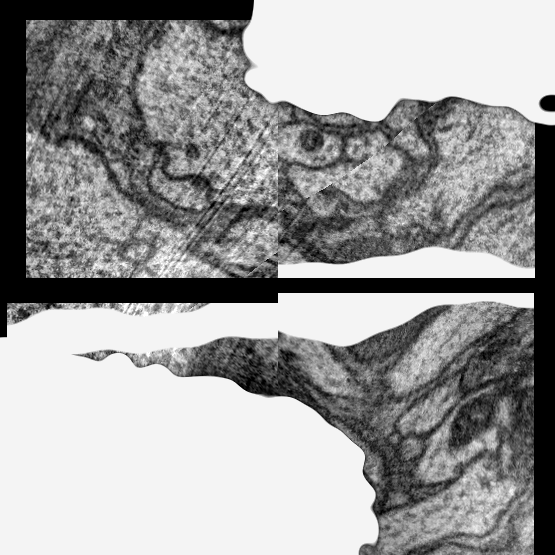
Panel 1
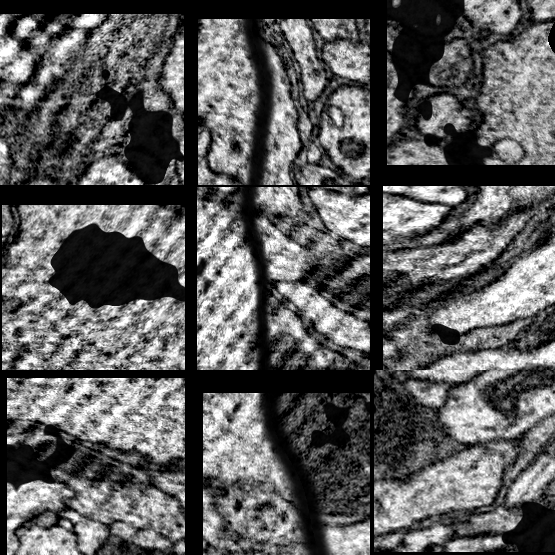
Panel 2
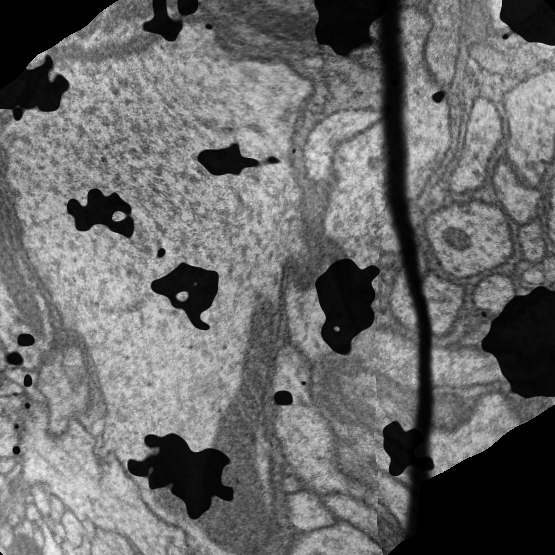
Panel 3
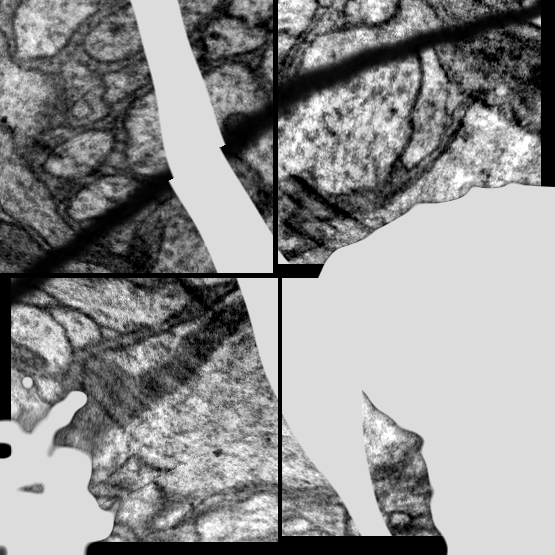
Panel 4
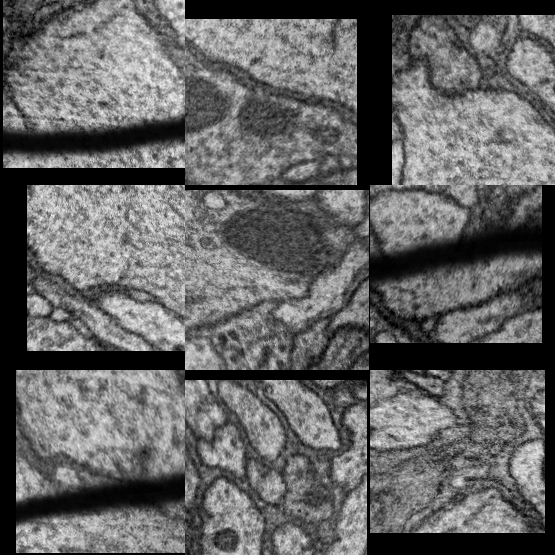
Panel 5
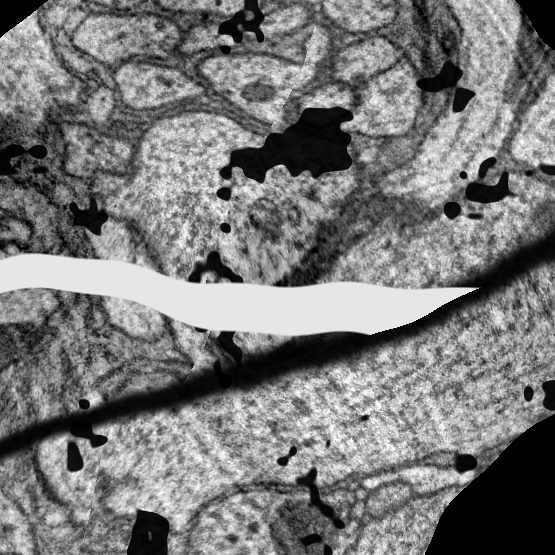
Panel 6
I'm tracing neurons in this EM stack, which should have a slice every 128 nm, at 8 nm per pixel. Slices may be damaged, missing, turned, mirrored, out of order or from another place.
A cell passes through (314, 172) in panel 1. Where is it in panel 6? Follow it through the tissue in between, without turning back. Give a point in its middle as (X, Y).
(389, 104)

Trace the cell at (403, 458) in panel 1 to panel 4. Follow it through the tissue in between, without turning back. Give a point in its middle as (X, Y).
(79, 329)

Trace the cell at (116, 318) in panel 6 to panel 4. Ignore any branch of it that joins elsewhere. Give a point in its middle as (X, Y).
(428, 116)

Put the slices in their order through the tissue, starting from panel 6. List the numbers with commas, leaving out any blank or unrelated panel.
6, 5, 4, 3, 2, 1

